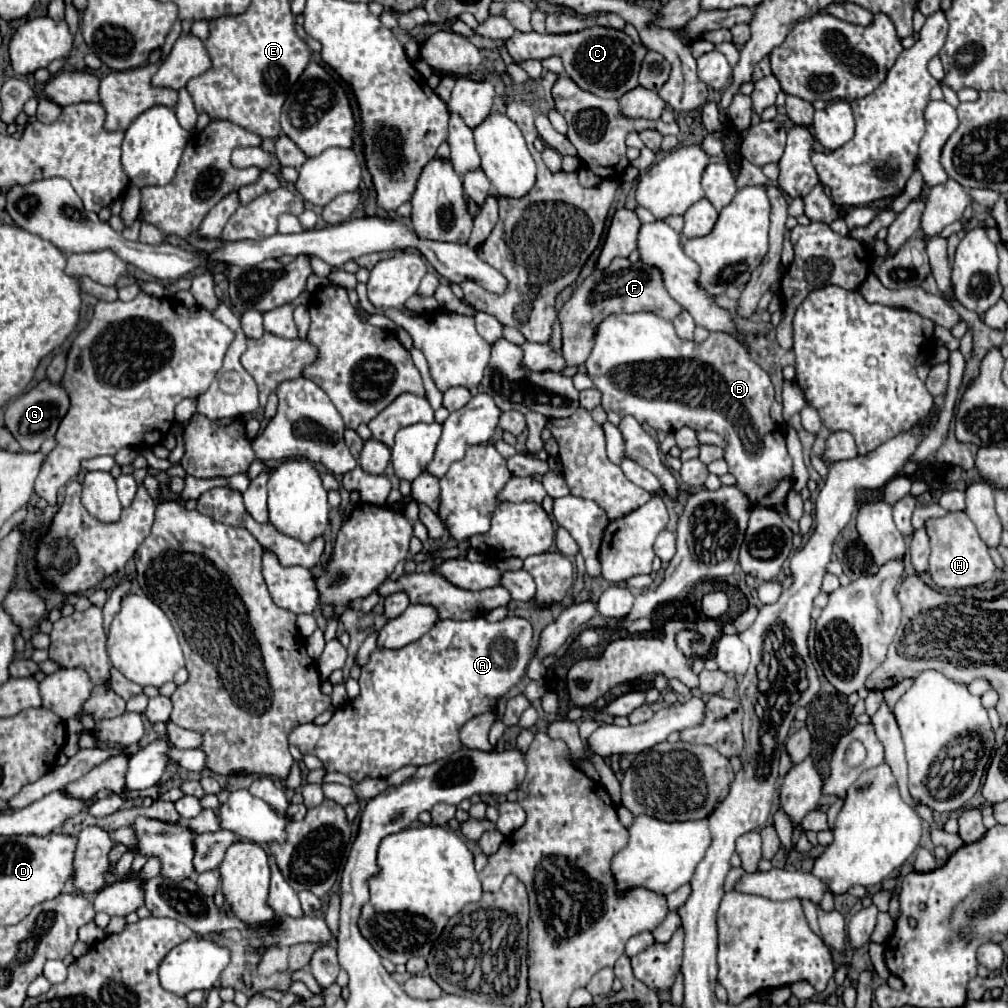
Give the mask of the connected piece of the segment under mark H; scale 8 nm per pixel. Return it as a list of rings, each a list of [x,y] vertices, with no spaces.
[[[947,512],[941,518],[929,518],[925,522],[925,530],[931,542],[931,556],[929,556],[929,572],[933,582],[945,590],[959,590],[983,584],[993,578],[995,564],[989,556],[987,546],[979,540],[975,524],[969,520],[965,512]]]

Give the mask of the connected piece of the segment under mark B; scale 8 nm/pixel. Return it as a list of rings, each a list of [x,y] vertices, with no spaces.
[[[649,312],[639,314],[613,314],[599,322],[595,330],[595,346],[585,362],[587,376],[601,392],[601,406],[605,412],[617,412],[619,416],[635,416],[641,424],[647,422],[655,430],[675,432],[683,426],[693,430],[713,430],[727,442],[725,460],[729,474],[735,476],[735,486],[749,498],[757,508],[771,508],[785,512],[787,494],[793,486],[793,460],[787,452],[785,434],[773,424],[769,406],[773,404],[773,384],[769,374],[757,366],[745,348],[725,332],[711,332],[705,342],[683,342],[675,336],[671,322],[651,316]]]

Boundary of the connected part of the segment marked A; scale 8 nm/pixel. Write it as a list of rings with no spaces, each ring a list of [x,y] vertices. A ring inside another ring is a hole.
[[[473,618],[473,620],[465,620],[465,622],[457,622],[457,620],[439,620],[435,622],[435,626],[423,636],[419,638],[415,644],[409,644],[407,648],[401,648],[401,650],[375,650],[369,664],[365,664],[361,668],[361,678],[359,678],[359,684],[361,684],[361,694],[359,698],[351,700],[345,708],[341,710],[335,710],[331,720],[325,724],[325,726],[315,726],[315,724],[303,724],[299,728],[295,728],[295,732],[291,732],[289,736],[289,742],[295,744],[301,754],[313,754],[317,758],[323,760],[327,772],[343,772],[355,780],[363,780],[363,778],[387,778],[391,772],[407,766],[407,764],[413,764],[413,766],[423,766],[423,764],[433,764],[441,758],[447,758],[451,756],[453,752],[457,752],[461,748],[461,742],[459,742],[459,728],[471,720],[473,716],[479,716],[483,712],[491,712],[499,698],[505,696],[525,674],[525,668],[531,660],[531,638],[533,638],[533,628],[531,624],[525,620],[525,618],[505,618],[501,622],[487,622],[485,618]]]

